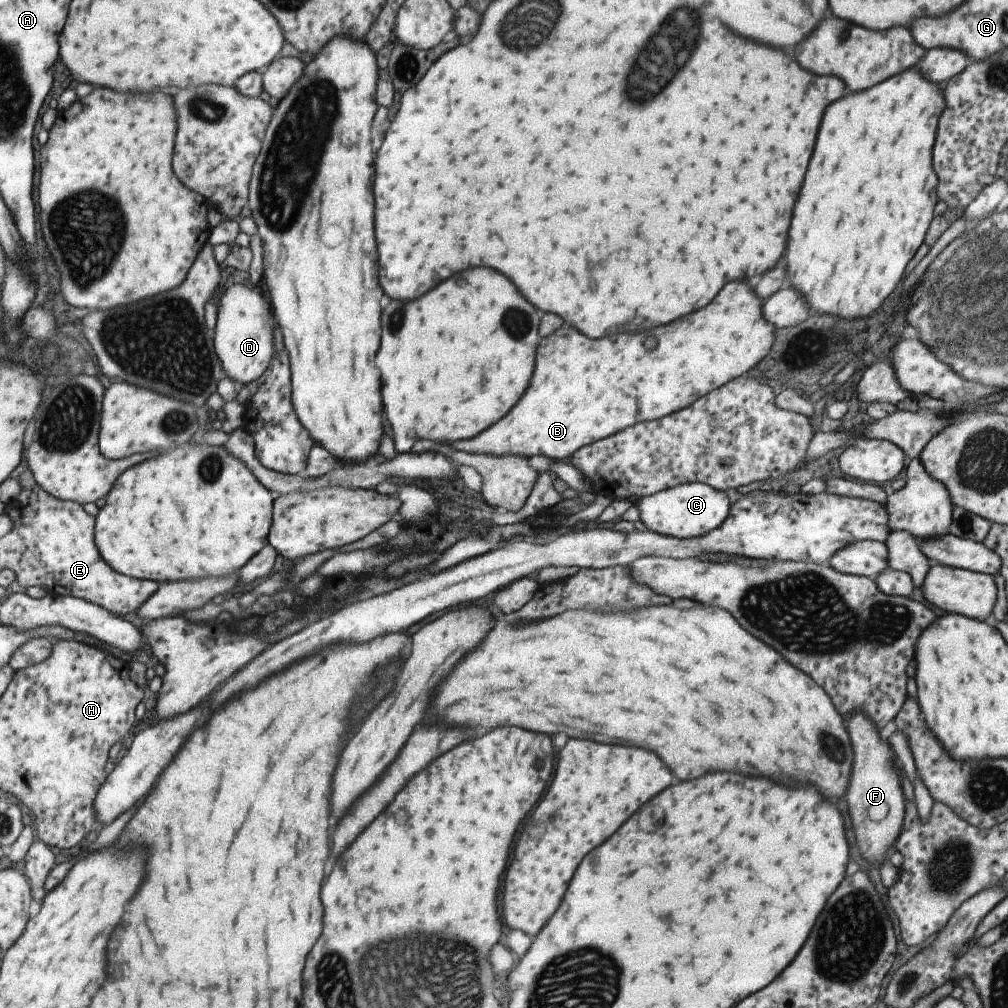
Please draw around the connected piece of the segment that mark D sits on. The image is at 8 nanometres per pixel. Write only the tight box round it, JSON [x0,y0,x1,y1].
[212,284,273,386]

